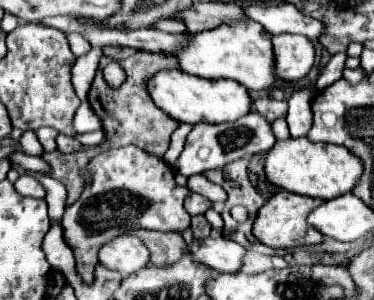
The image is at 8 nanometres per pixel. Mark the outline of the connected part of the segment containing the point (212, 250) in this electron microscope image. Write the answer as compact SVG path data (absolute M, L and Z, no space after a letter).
M220 236L220 238L194 240L190 246L190 256L200 264L210 266L216 274L220 274L220 272L232 274L242 268L246 248Z

